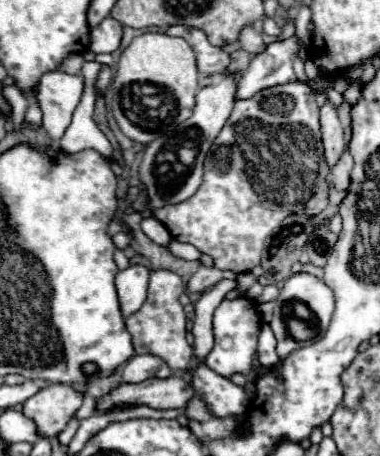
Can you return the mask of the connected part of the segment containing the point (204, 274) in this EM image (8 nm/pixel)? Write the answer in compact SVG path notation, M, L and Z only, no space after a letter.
M200 267L188 281L186 289L188 293L202 293L206 289L210 289L212 285L216 285L222 277L236 277L232 271L220 271L216 267Z

